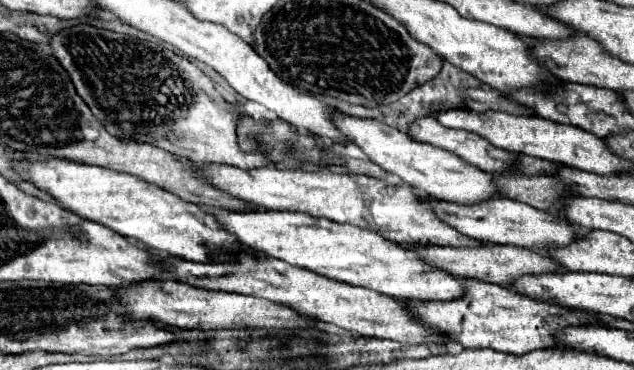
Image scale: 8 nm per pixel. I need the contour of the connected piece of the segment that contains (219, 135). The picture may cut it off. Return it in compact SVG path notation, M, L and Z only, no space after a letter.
M77 24L71 32L61 32L51 38L51 48L61 66L69 72L77 94L91 108L93 116L105 126L109 134L119 140L133 140L141 144L153 144L179 158L187 158L195 164L227 164L241 170L265 168L273 162L267 158L265 148L245 152L239 148L237 128L241 114L215 90L215 84L185 56L175 54L169 46L155 40L141 40L137 36L125 36L111 30L99 30L89 24Z

